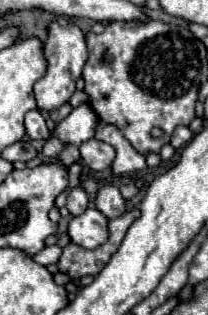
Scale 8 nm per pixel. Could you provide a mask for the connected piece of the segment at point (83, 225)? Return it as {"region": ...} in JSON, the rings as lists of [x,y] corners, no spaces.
{"region":[[[87,208],[81,216],[75,216],[69,224],[71,242],[89,250],[97,248],[109,238],[107,224],[109,218],[103,212],[99,212],[97,208]]]}

